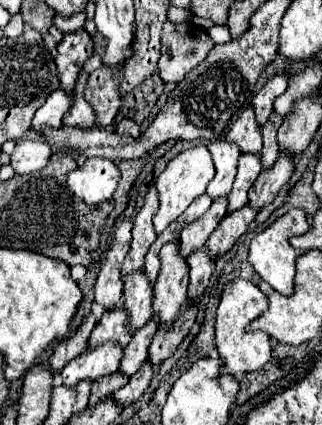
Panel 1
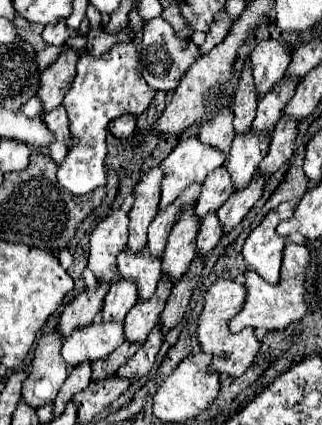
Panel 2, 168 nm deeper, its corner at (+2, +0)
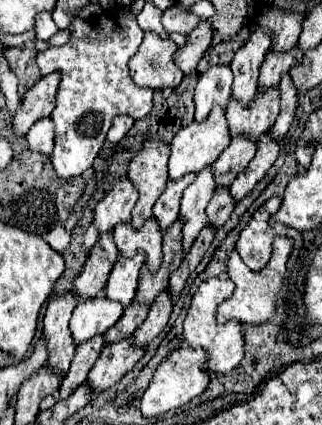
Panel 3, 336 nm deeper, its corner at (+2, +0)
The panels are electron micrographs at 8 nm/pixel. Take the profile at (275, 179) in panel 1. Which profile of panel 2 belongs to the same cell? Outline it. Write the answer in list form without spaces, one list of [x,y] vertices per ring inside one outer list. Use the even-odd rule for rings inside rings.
[[[282,115],[282,119],[276,123],[270,139],[268,155],[262,159],[258,173],[264,177],[270,177],[280,165],[284,165],[294,151],[294,139],[298,135],[298,125],[292,117]]]

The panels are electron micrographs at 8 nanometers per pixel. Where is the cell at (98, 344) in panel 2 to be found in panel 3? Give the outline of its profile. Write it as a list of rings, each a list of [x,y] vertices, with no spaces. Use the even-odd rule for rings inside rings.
[[[98,295],[92,301],[80,301],[70,319],[70,331],[76,345],[86,343],[96,335],[104,335],[120,317],[124,309],[116,301],[106,301]]]

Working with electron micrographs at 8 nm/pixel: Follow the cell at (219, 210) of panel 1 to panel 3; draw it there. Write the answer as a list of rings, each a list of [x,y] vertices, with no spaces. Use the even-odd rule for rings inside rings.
[[[238,137],[238,141],[232,141],[212,165],[216,187],[230,187],[236,175],[242,173],[246,165],[252,161],[254,153],[256,153],[256,145],[250,145],[250,141],[246,141],[244,137]]]

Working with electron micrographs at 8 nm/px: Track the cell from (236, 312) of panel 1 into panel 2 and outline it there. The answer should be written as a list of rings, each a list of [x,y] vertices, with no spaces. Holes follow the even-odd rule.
[[[218,279],[214,281],[204,295],[204,309],[198,317],[198,327],[196,327],[196,337],[200,341],[200,347],[204,353],[212,353],[212,367],[218,373],[226,373],[232,377],[242,375],[252,361],[256,359],[256,353],[260,349],[260,341],[254,337],[254,333],[230,333],[228,329],[228,319],[234,317],[246,299],[246,289],[244,285],[232,281],[232,279]]]

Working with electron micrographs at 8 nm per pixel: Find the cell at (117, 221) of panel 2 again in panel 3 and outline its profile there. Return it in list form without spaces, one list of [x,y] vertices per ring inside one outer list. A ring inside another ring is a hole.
[[[126,177],[120,179],[94,209],[94,225],[98,233],[110,233],[116,225],[128,223],[136,195],[134,185]]]

